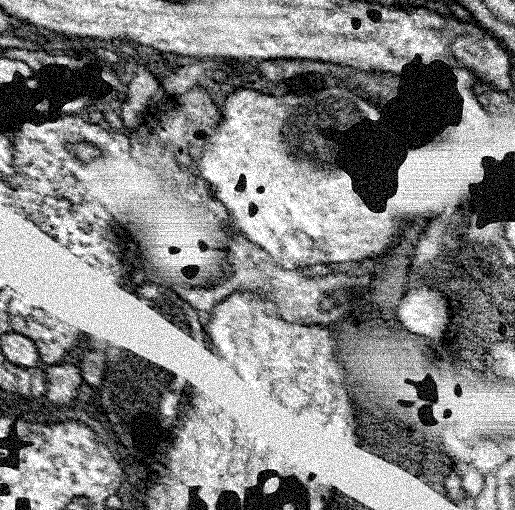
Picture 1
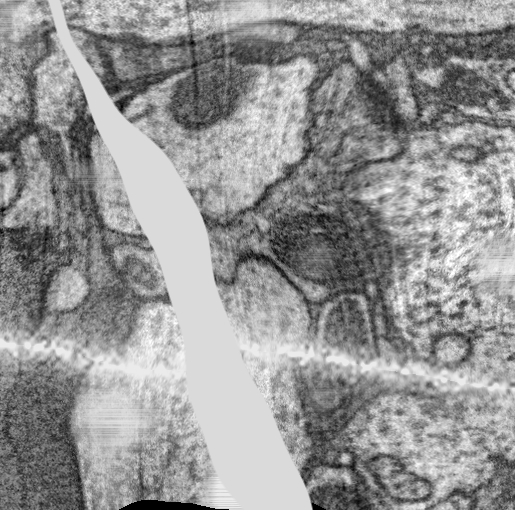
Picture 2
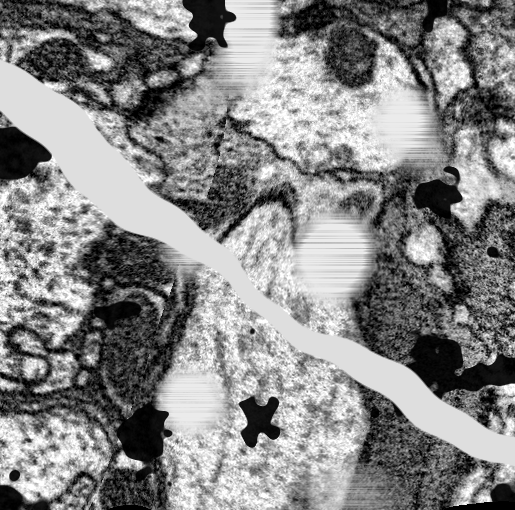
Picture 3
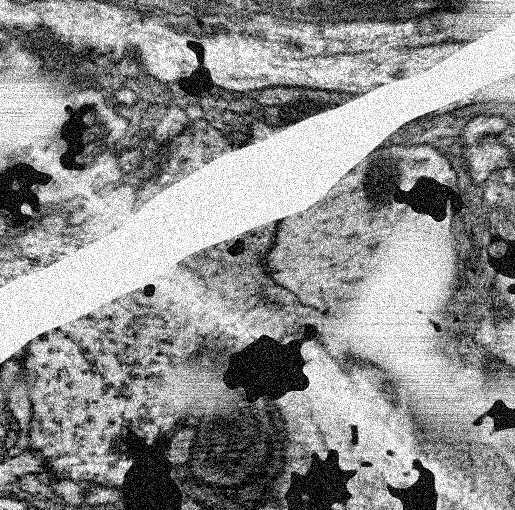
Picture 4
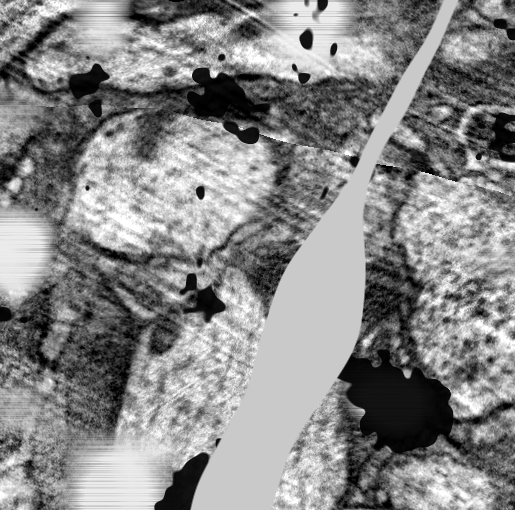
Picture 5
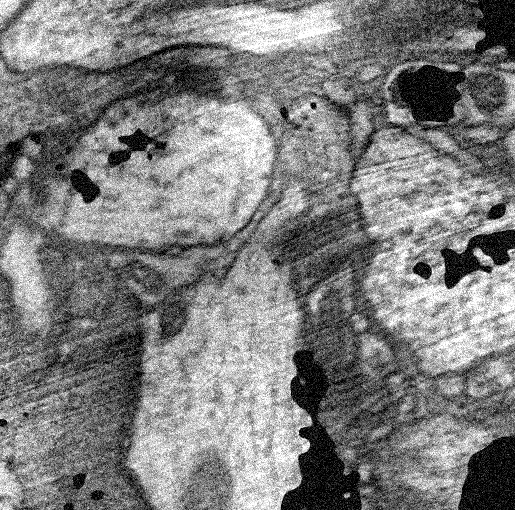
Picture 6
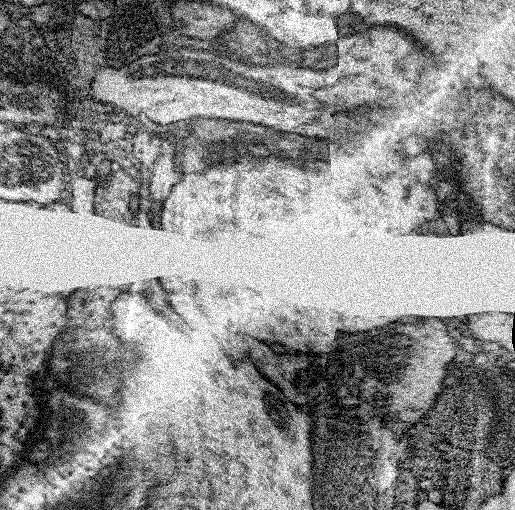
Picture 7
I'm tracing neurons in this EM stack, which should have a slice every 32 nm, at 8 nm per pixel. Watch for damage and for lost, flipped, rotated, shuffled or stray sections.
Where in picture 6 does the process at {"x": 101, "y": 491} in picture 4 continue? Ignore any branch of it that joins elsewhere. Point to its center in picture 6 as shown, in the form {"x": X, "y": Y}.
{"x": 474, "y": 389}

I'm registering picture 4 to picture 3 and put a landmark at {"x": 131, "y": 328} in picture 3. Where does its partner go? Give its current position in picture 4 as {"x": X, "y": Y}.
{"x": 228, "y": 424}

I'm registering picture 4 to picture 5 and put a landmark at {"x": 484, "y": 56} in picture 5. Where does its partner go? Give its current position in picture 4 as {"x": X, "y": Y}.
{"x": 78, "y": 30}

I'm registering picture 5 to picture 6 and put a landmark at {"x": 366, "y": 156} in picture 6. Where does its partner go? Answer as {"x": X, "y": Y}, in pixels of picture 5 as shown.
{"x": 408, "y": 201}

